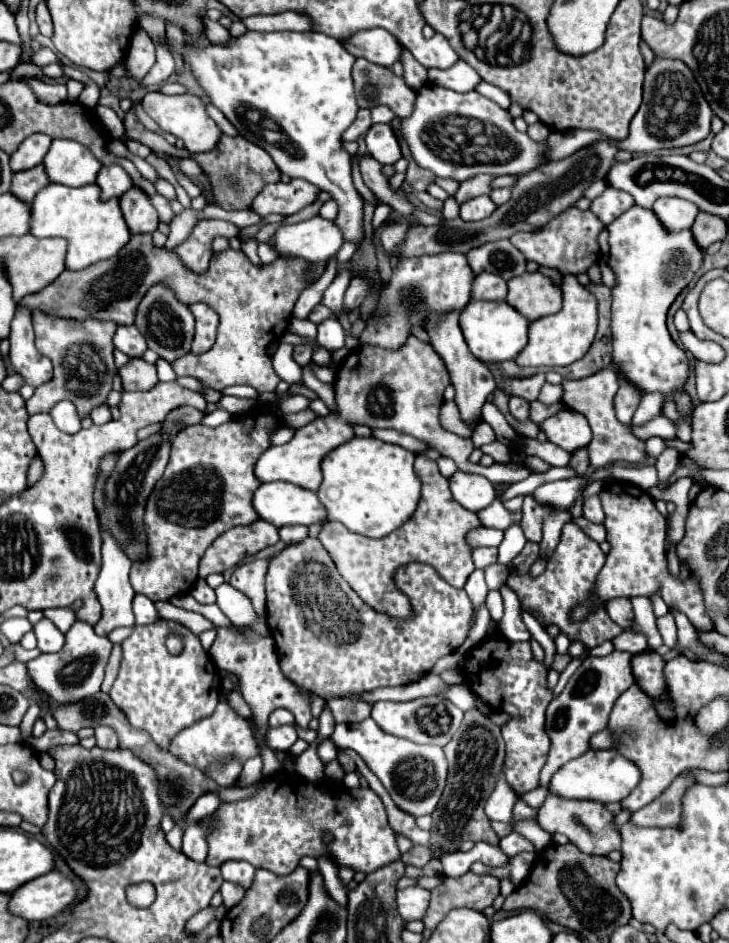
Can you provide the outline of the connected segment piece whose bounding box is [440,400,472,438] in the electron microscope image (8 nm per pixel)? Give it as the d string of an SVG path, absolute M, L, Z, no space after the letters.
M444 402L442 404L442 410L440 410L440 422L444 424L446 430L454 432L454 434L460 434L464 438L470 438L472 436L472 424L466 422L462 416L460 416L460 410L456 406L456 402Z

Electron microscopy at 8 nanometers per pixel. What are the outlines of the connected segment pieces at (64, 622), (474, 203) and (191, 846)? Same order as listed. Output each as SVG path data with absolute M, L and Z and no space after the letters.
M76 600L76 604L72 604L72 608L52 608L52 610L44 610L44 616L50 618L62 632L66 632L70 628L70 624L76 620L76 608L80 608L80 600Z
M478 196L460 206L460 218L462 220L482 220L490 216L496 210L496 204L488 196Z
M206 818L202 822L190 824L184 830L184 838L182 838L182 852L186 856L190 856L196 862L206 860L206 852L208 852L208 826L206 824L214 824L216 818Z

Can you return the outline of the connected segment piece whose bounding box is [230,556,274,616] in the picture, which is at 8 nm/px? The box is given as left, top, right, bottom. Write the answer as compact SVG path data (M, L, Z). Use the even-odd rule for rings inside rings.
M274 556L240 564L240 566L234 570L232 578L230 578L230 584L232 584L234 588L238 588L238 590L242 590L244 594L248 594L248 598L250 598L252 604L254 604L256 614L260 614L260 616L266 616L264 576L266 576L266 570L268 570L268 564L270 564L272 558L274 558Z

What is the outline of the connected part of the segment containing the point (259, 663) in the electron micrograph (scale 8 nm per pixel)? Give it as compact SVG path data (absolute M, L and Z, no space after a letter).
M218 628L218 636L208 654L220 670L234 672L240 676L240 692L248 706L252 708L252 716L256 716L256 732L264 732L264 728L268 728L268 716L276 708L288 708L294 714L296 724L308 730L308 724L312 720L308 698L300 696L294 682L280 672L272 636L262 638L248 628L244 630L244 634L236 634L230 628Z

